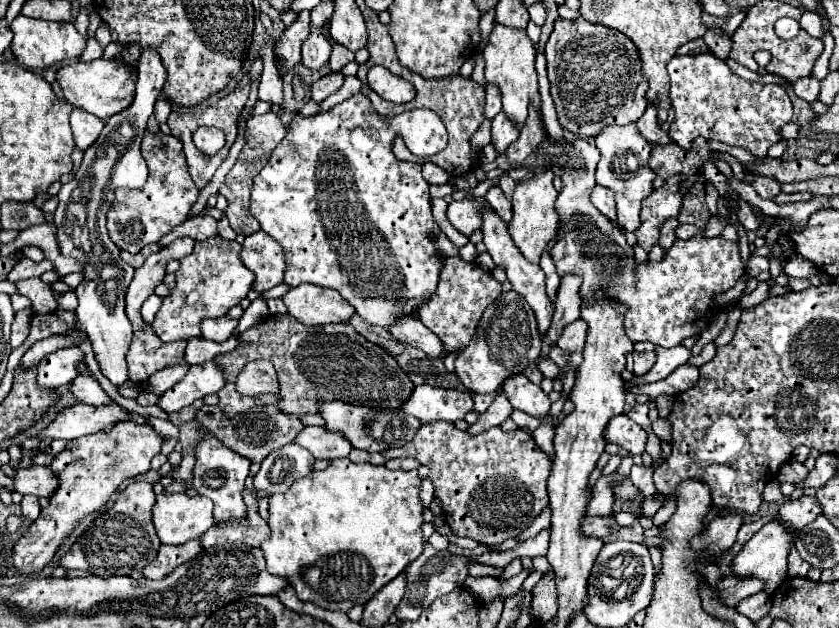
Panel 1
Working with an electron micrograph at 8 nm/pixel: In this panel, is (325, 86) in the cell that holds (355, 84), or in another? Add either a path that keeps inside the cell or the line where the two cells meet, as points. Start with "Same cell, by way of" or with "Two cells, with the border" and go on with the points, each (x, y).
Two cells, with the border (320, 104), (327, 97), (333, 95), (335, 92), (341, 89), (345, 77)

